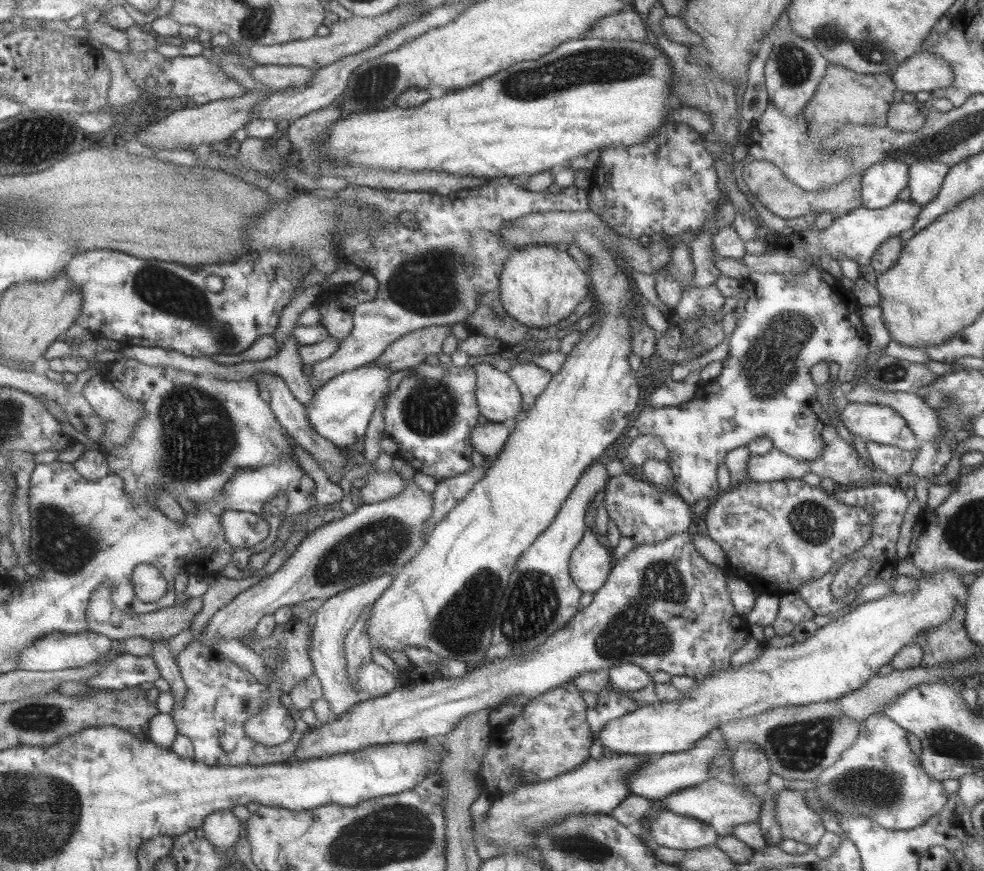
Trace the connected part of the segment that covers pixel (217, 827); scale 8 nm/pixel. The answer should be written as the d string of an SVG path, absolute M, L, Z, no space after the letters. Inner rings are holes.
M232 811L208 816L204 829L212 844L223 850L231 850L242 838L242 820Z

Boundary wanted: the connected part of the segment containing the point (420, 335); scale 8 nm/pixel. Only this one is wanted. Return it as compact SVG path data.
M452 325L436 326L412 332L400 338L377 361L392 373L417 368L426 362L431 354L438 356L444 350L444 342L452 336Z

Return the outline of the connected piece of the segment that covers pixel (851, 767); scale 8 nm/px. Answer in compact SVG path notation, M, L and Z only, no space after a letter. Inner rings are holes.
M884 711L874 712L860 723L854 744L846 748L832 766L821 772L820 780L815 781L818 785L817 796L832 813L837 813L838 817L864 816L881 828L890 830L910 830L920 827L944 809L949 795L942 783L928 776L924 768L917 763L917 759L910 749L907 731L887 717Z

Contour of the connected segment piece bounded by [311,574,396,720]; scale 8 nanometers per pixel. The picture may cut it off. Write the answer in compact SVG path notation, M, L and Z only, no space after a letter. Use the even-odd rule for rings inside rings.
M390 574L370 580L360 586L348 588L347 591L340 592L339 595L332 596L314 614L314 647L311 647L312 660L315 661L316 673L320 676L324 688L325 697L332 702L336 720L340 716L348 714L355 706L362 704L368 698L362 691L356 689L356 684L352 681L350 671L348 671L348 651L347 638L351 630L364 616L366 608L375 604L377 600L383 598L384 593L395 584L396 578Z

